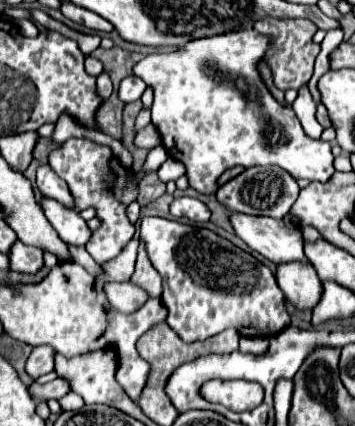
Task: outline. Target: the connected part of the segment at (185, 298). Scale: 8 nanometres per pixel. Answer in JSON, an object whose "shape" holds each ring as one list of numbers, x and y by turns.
{"shape":[[142,217,140,239,144,241,150,263,164,279,162,303,168,307,166,323,172,329,176,329,176,333,182,335,182,339,186,339,188,343,212,337,228,327,234,327,244,337,272,337,274,333,290,325,290,315,284,307,284,293,276,285,272,271,258,259,254,259,250,253,238,249,236,245,222,239,214,231,184,225,162,217]]}

